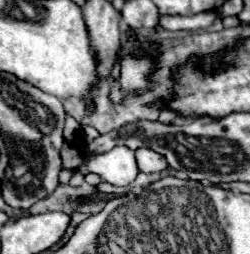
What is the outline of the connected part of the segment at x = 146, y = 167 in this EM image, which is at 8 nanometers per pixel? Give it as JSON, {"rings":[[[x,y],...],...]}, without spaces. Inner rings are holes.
{"rings":[[[137,148],[135,158],[137,158],[137,166],[141,172],[163,172],[169,166],[161,154],[157,154],[149,148]]]}

